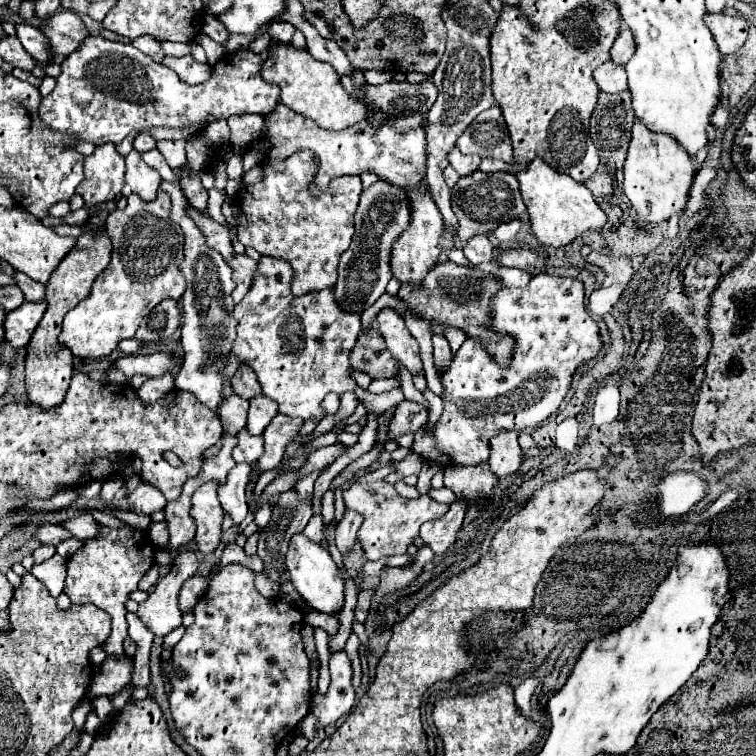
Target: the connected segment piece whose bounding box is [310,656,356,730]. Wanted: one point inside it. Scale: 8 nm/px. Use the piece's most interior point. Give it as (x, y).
(328, 708)

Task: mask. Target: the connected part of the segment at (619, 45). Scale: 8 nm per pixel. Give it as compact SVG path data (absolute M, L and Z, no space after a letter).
M624 26L624 28L620 30L620 34L618 34L618 38L616 38L612 50L610 50L612 60L618 62L618 64L626 64L628 58L634 54L634 50L636 50L636 44L634 44L632 32Z

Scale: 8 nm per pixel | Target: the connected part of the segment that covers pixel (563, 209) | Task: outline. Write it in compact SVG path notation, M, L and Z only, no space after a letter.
M534 158L528 162L526 170L514 172L520 182L522 200L528 208L532 232L536 238L546 246L566 246L570 244L578 234L584 230L600 230L606 222L604 210L596 204L588 188L576 180L572 180L568 174L560 174L552 166L548 166L542 158Z

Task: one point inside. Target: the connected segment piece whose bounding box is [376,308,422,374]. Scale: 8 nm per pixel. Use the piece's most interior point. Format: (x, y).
(401, 344)

